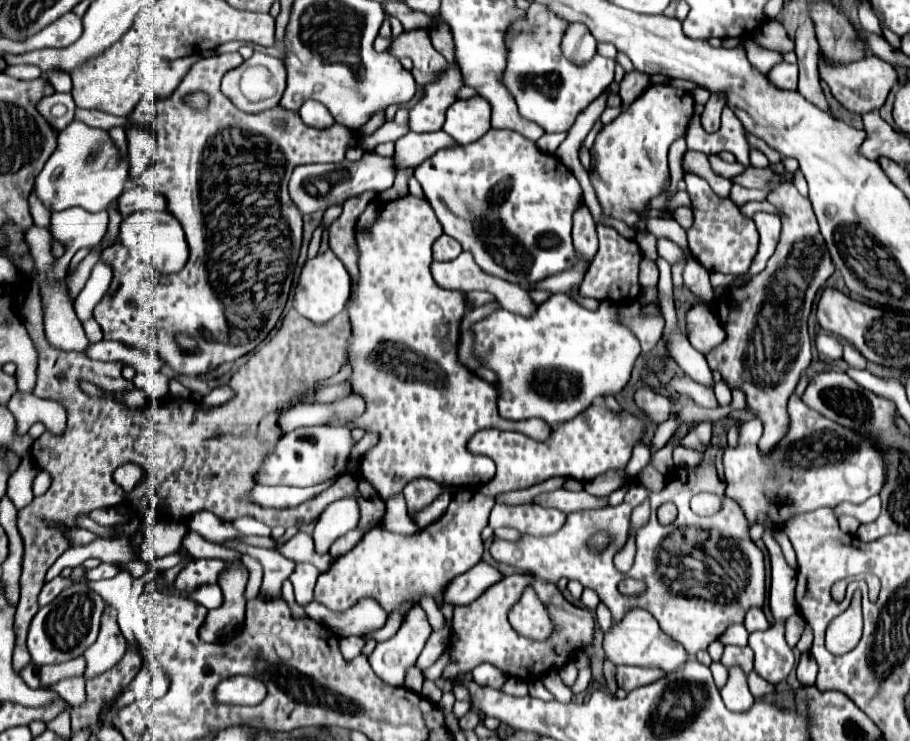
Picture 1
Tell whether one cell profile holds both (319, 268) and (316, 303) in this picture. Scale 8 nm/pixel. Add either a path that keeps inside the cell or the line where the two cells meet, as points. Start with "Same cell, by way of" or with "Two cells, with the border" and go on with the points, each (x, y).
Same cell, by way of (318, 286)

